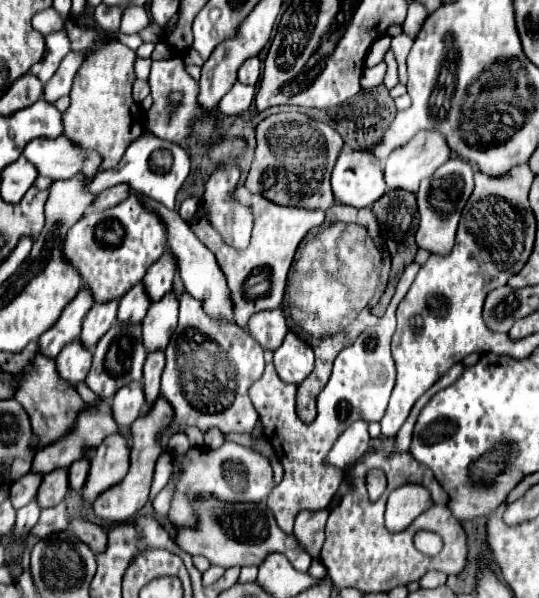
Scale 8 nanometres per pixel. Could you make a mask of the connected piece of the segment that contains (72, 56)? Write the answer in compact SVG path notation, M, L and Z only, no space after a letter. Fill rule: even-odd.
M70 51L70 53L62 59L62 63L60 63L58 71L54 73L54 77L44 85L44 93L42 93L42 99L44 99L44 101L56 103L56 99L60 99L62 95L68 95L68 93L70 93L72 79L74 79L78 67L82 65L84 57L86 57L84 51L82 51L82 53Z

